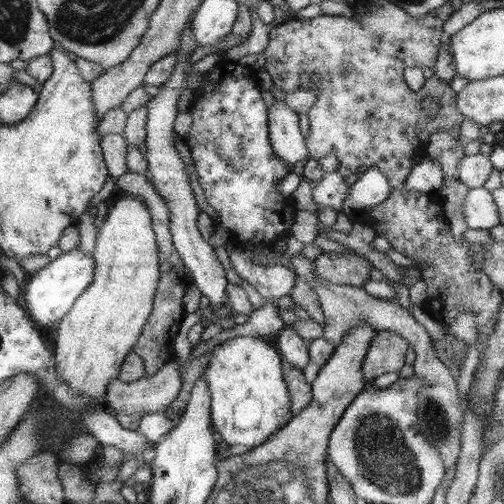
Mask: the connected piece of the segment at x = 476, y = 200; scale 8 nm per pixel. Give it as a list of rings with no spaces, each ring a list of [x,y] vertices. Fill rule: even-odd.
[[[483,187],[470,188],[463,200],[463,217],[467,227],[472,229],[491,228],[499,225],[497,207],[490,191]]]

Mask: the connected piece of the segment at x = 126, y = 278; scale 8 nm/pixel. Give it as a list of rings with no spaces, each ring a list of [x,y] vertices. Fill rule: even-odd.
[[[121,197],[109,208],[104,223],[98,229],[96,248],[92,253],[96,265],[93,283],[83,292],[65,319],[51,331],[55,336],[54,351],[60,376],[73,389],[91,397],[93,403],[105,404],[109,384],[118,379],[123,360],[131,350],[135,350],[135,344],[153,315],[157,288],[161,283],[160,242],[157,241],[153,226],[153,213],[141,199]]]

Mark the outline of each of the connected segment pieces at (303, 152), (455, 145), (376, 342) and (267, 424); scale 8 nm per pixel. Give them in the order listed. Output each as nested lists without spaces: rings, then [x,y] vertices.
[[[273,100],[273,104],[266,108],[268,138],[273,154],[287,166],[292,168],[293,164],[308,160],[305,139],[300,134],[297,125],[297,114],[287,108],[285,100]]]
[[[435,132],[431,134],[424,152],[439,161],[445,178],[457,180],[457,162],[463,158],[462,146],[461,139],[451,138],[447,132]]]
[[[376,332],[367,347],[360,372],[365,383],[388,373],[398,373],[403,368],[405,350],[408,344],[394,332]]]
[[[236,336],[215,345],[209,354],[209,362],[203,372],[209,387],[209,419],[219,438],[228,445],[240,445],[247,448],[259,446],[271,438],[289,418],[289,391],[282,380],[282,358],[269,346],[265,338],[255,336]]]

